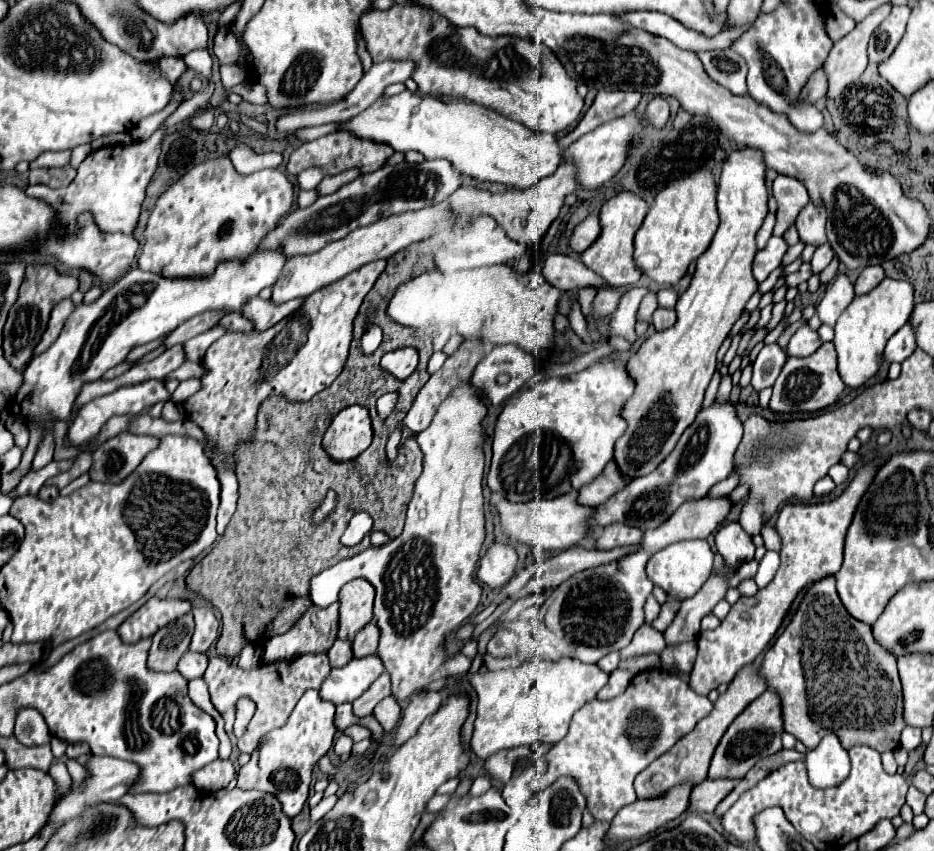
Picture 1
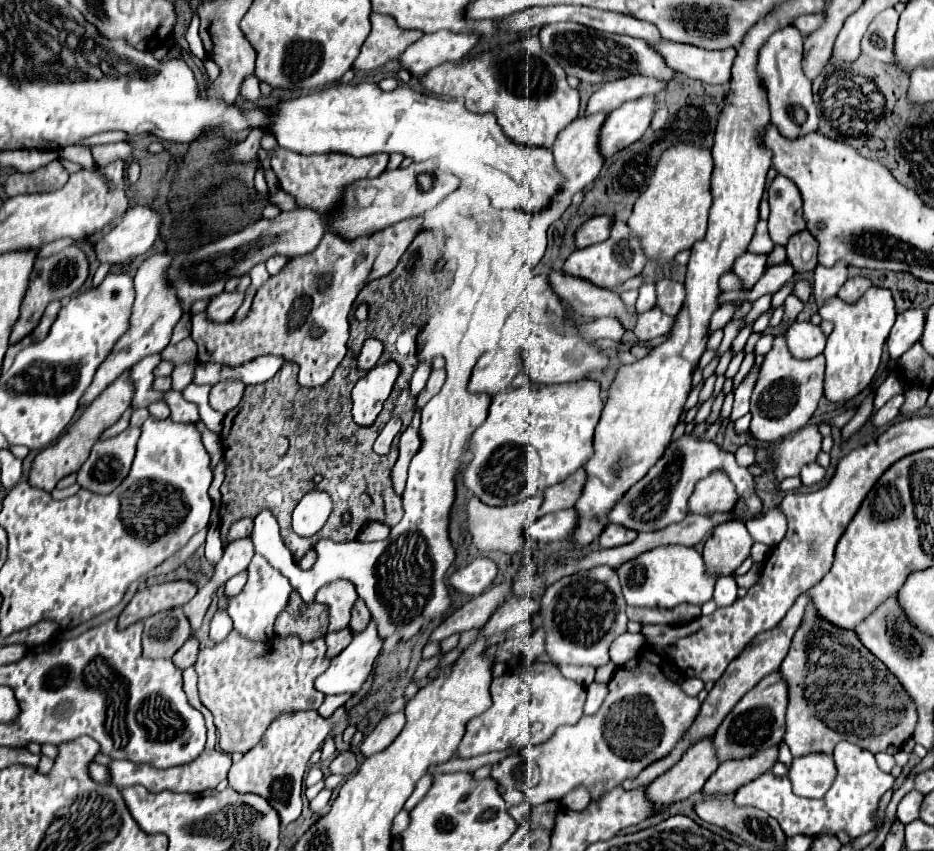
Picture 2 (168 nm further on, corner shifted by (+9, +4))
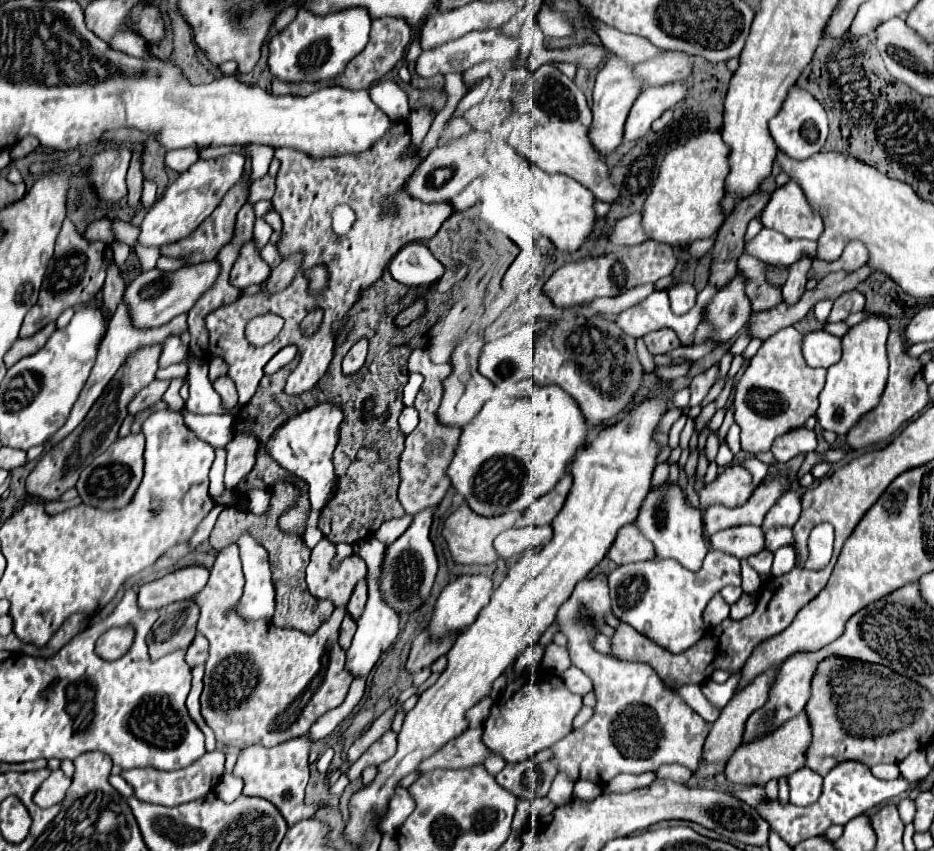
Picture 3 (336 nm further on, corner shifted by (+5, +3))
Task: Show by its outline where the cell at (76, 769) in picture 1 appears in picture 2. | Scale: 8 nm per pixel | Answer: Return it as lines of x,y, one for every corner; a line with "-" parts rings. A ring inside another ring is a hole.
93,762
90,764
88,771
90,777
96,782
107,783
109,781
109,771
104,765

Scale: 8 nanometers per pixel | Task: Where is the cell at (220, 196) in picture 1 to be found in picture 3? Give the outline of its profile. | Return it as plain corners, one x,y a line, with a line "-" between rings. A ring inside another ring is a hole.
120,303
118,309
116,309
116,313
114,313
114,317
112,317
112,321
110,321
110,325
108,325
106,337
104,337
102,343
100,343
94,369
92,369
92,373
90,373
90,377
88,377
88,381
86,381
86,385
84,385
84,389
82,389
82,395
80,395
78,401
74,403
74,409
70,411
70,417
66,419
66,425
62,425
62,429
58,429
60,433
56,433
54,437
50,437
48,443
50,443
50,445
60,443
62,439
66,439
66,437
82,423
82,419
86,417
86,413
90,411
90,407
94,405
94,401
102,395
102,391
104,391
104,387
108,385
108,381
114,377
114,373
120,369
120,365
126,361
126,357
128,357
132,351
136,351
136,349
140,349
140,347
144,347
144,345
164,343
166,335
170,335
170,333
180,335
184,329
186,329
186,315
180,315
180,317
172,319
170,323
166,323
166,325
162,325
162,327
158,327
158,329
134,329
132,323
130,323
130,317
128,317
128,307
126,307
124,303

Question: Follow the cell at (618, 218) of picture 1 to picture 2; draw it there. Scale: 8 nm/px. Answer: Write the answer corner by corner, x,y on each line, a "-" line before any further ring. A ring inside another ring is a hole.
614,220
614,224
610,226
610,238
604,240
602,244
592,244
588,248
576,250
568,256
568,260
564,262
564,272
572,274
572,276
580,276
580,278
588,278
594,280
594,284
612,290
614,286
626,282
628,278
634,278
642,272
644,264
646,264
646,256
640,250
638,240
630,238
628,226
622,220

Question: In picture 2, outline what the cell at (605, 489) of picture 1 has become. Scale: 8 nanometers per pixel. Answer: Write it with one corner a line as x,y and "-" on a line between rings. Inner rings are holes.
580,468
578,472
570,474
564,482
546,488
544,504
542,504
540,512
538,512
538,516
544,516
544,514
550,514
550,512
558,512
558,510
574,506
578,502
578,496
582,494
584,484
586,484
586,470

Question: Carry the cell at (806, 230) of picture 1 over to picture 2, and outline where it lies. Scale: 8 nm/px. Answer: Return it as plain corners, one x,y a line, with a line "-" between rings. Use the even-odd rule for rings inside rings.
806,228
804,232
796,232
788,244
788,262
794,266
794,270
798,274
810,272
816,268
818,260
816,260
816,252
818,252
818,242
814,240
814,236
810,236
810,230

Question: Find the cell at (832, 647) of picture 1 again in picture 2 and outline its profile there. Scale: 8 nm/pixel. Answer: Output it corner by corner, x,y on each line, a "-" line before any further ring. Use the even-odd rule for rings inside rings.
814,602
806,606
804,620
780,664
780,674
788,684
784,742
794,758
808,752
830,754
840,740
860,744
872,754
900,750
916,726
914,702
898,678
872,656
856,632
822,620

